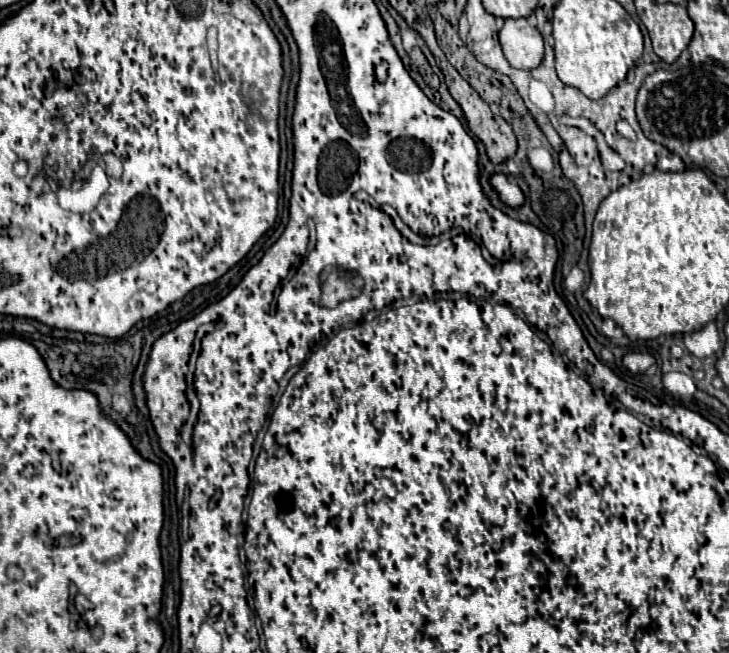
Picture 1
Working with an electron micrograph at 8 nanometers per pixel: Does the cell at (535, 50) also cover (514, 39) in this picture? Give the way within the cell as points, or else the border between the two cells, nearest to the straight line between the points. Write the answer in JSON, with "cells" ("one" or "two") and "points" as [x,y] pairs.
{"cells":"one","points":[[524,40]]}

